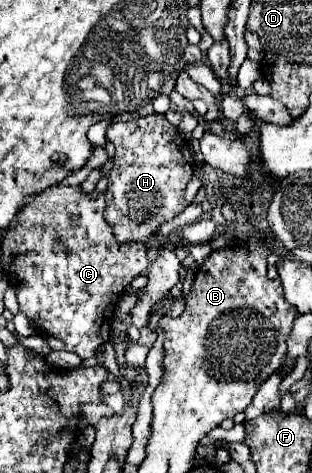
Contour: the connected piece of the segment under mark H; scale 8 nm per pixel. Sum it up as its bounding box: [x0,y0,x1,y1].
[104,114,194,242]

